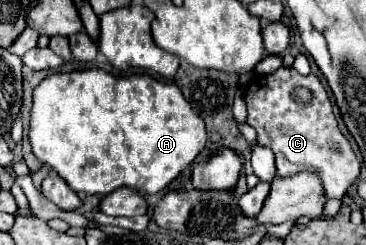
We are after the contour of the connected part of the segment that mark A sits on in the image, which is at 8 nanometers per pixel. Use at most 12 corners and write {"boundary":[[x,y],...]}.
{"boundary":[[103,69],[33,91],[31,147],[75,193],[165,189],[203,151],[175,83]]}

